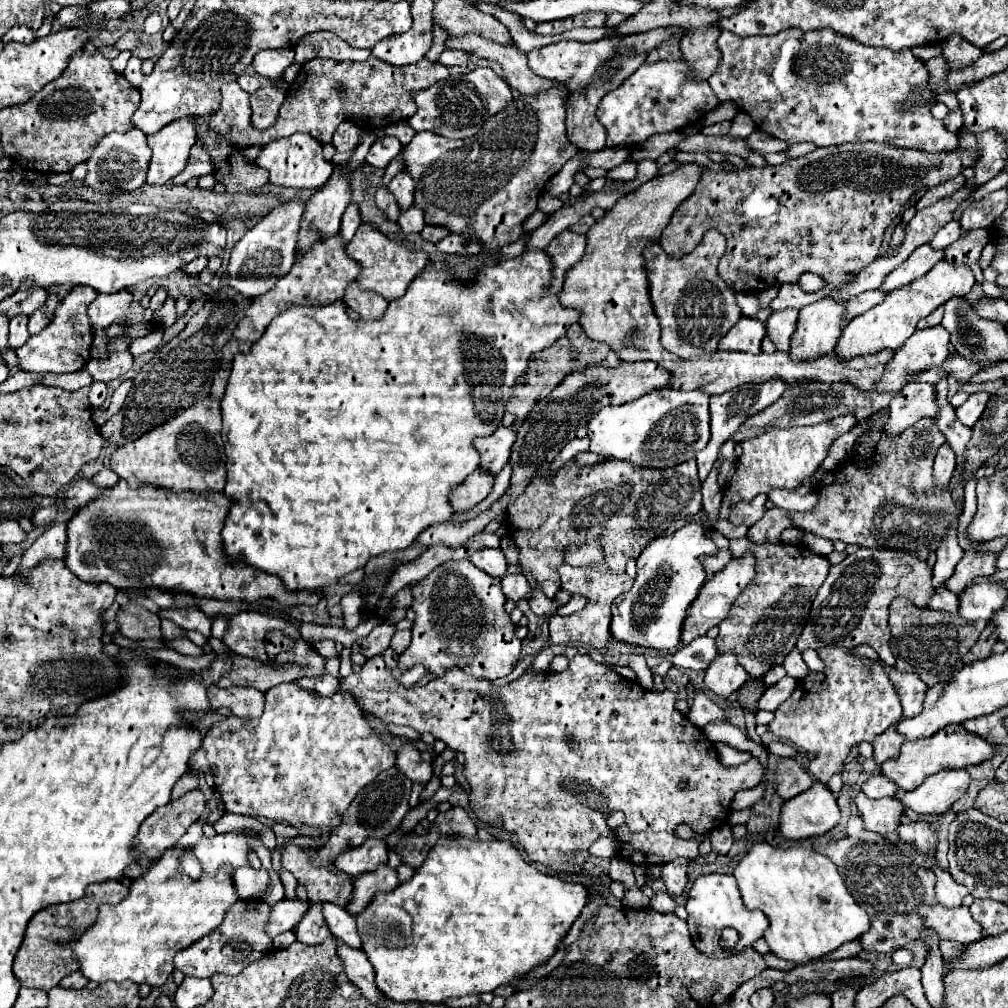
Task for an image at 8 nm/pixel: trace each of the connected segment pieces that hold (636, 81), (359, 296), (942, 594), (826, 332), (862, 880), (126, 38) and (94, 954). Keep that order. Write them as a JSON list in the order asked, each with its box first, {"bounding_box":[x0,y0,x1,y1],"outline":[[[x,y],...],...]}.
[{"bounding_box":[596,60,718,146],"outline":[[[684,60],[652,62],[652,64],[644,62],[628,80],[624,80],[624,84],[620,88],[608,92],[602,98],[602,102],[598,104],[598,112],[596,112],[598,120],[602,122],[602,126],[608,132],[608,146],[634,146],[638,142],[644,142],[652,134],[680,130],[684,126],[700,122],[700,116],[704,116],[706,112],[716,108],[718,100],[716,100],[712,88],[708,84],[692,80],[692,76],[688,76],[686,68],[688,66],[686,66]]]},{"bounding_box":[344,282,388,320],"outline":[[[350,282],[350,286],[346,288],[346,296],[344,296],[344,304],[350,306],[354,312],[362,314],[362,320],[380,320],[380,316],[384,316],[388,302],[376,294],[376,292],[364,292],[358,288],[356,282]]]},{"bounding_box":[930,588,958,614],"outline":[[[940,588],[940,590],[936,590],[936,594],[934,594],[932,600],[930,600],[930,608],[932,608],[932,610],[944,610],[944,612],[956,614],[958,596],[952,594],[952,592],[948,592],[946,588]]]},{"bounding_box":[790,298,846,360],"outline":[[[830,298],[804,306],[790,340],[792,360],[814,360],[816,356],[832,354],[840,336],[844,310],[846,302],[838,304]]]},{"bounding_box":[820,830,982,952],"outline":[[[864,830],[860,838],[844,838],[820,848],[838,868],[850,894],[868,912],[871,927],[860,937],[864,950],[892,952],[896,946],[906,946],[920,938],[922,930],[934,930],[940,940],[954,940],[958,944],[972,944],[982,940],[982,928],[972,918],[966,906],[944,908],[936,900],[936,876],[930,868],[918,866],[900,846],[888,842],[876,832]]]},{"bounding_box":[114,32,138,50],"outline":[[[126,32],[126,34],[114,44],[114,48],[116,48],[116,50],[134,50],[136,44],[138,44],[138,36],[136,36],[134,32]]]},{"bounding_box":[72,832,252,986],"outline":[[[228,832],[228,834],[216,834],[214,838],[202,838],[198,844],[190,846],[188,850],[194,852],[194,856],[202,864],[202,874],[200,878],[190,878],[184,872],[180,872],[180,858],[186,848],[172,848],[166,850],[166,854],[154,862],[146,874],[136,878],[130,886],[130,894],[120,902],[120,904],[102,904],[100,914],[94,926],[90,926],[80,940],[72,942],[72,950],[80,958],[80,972],[98,984],[104,984],[108,980],[112,982],[122,982],[122,980],[132,980],[136,984],[150,984],[150,986],[162,986],[168,976],[174,970],[174,954],[188,948],[196,940],[212,934],[218,924],[224,920],[228,908],[240,900],[236,896],[236,888],[232,888],[232,868],[242,868],[250,866],[248,862],[248,852],[252,852],[252,846],[248,842],[246,834],[240,832]]]}]

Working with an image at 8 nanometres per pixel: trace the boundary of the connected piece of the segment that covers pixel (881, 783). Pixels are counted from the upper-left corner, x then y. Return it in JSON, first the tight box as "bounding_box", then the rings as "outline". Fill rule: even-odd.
{"bounding_box":[862,772,898,798],"outline":[[[876,772],[862,784],[862,792],[868,798],[884,798],[884,796],[894,796],[898,792],[898,786],[890,782],[886,776],[880,776],[880,772]]]}

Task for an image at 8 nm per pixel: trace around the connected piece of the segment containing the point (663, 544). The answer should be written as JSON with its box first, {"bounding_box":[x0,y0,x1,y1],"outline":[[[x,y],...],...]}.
{"bounding_box":[612,524,716,650],"outline":[[[686,524],[672,536],[652,540],[636,560],[638,576],[634,578],[632,588],[624,592],[624,596],[618,596],[612,604],[612,640],[654,650],[674,648],[680,642],[686,610],[700,592],[706,578],[704,566],[698,558],[714,552],[716,544],[700,524]]]}

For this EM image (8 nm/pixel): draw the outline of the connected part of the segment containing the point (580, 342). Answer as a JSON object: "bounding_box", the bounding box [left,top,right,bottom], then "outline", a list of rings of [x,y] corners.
{"bounding_box":[506,324,608,432],"outline":[[[572,324],[572,328],[568,330],[568,336],[556,340],[552,346],[544,348],[542,352],[534,354],[528,362],[528,368],[526,368],[526,374],[518,380],[516,388],[512,390],[512,400],[508,400],[506,404],[506,410],[510,414],[514,414],[514,424],[512,424],[512,430],[516,432],[520,428],[520,424],[526,420],[528,412],[536,406],[538,400],[546,398],[570,372],[574,370],[580,370],[580,368],[586,368],[586,366],[594,366],[594,364],[600,364],[600,360],[608,354],[608,346],[602,344],[602,342],[594,342],[590,340],[584,330],[580,328],[580,324]]]}

